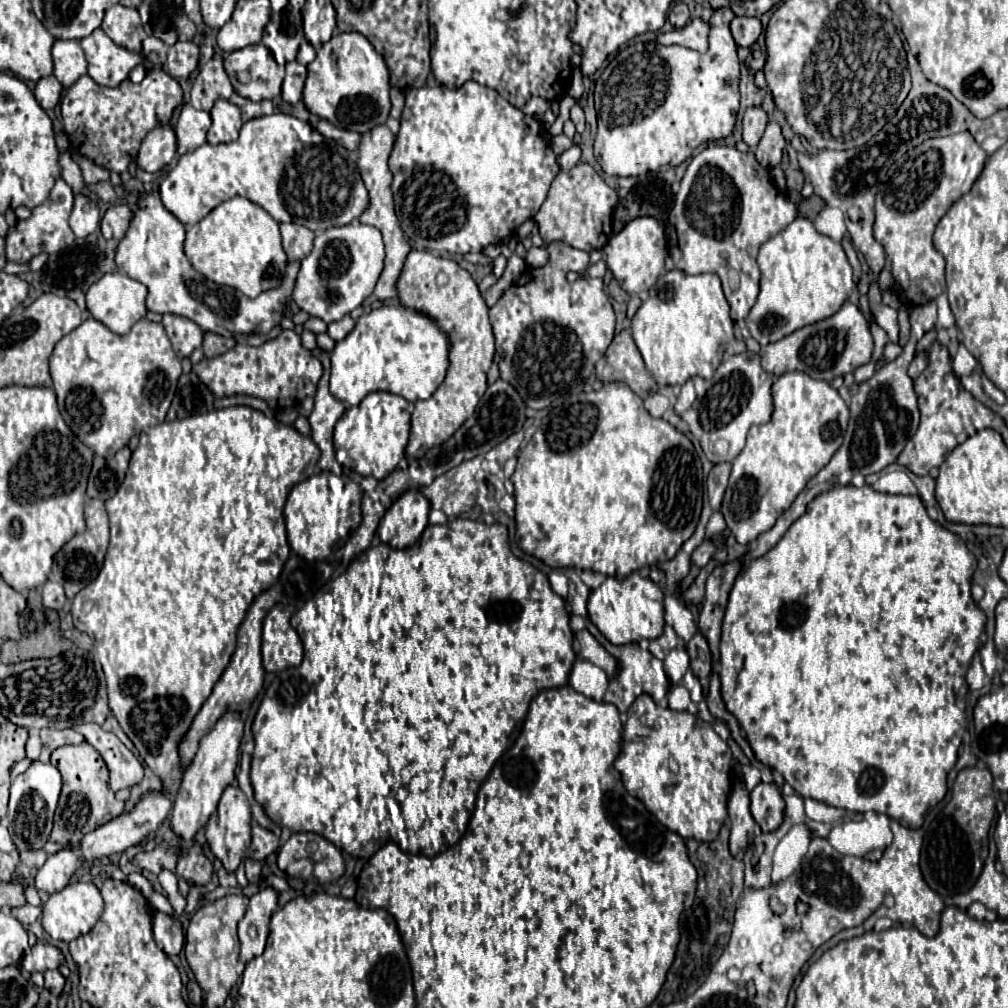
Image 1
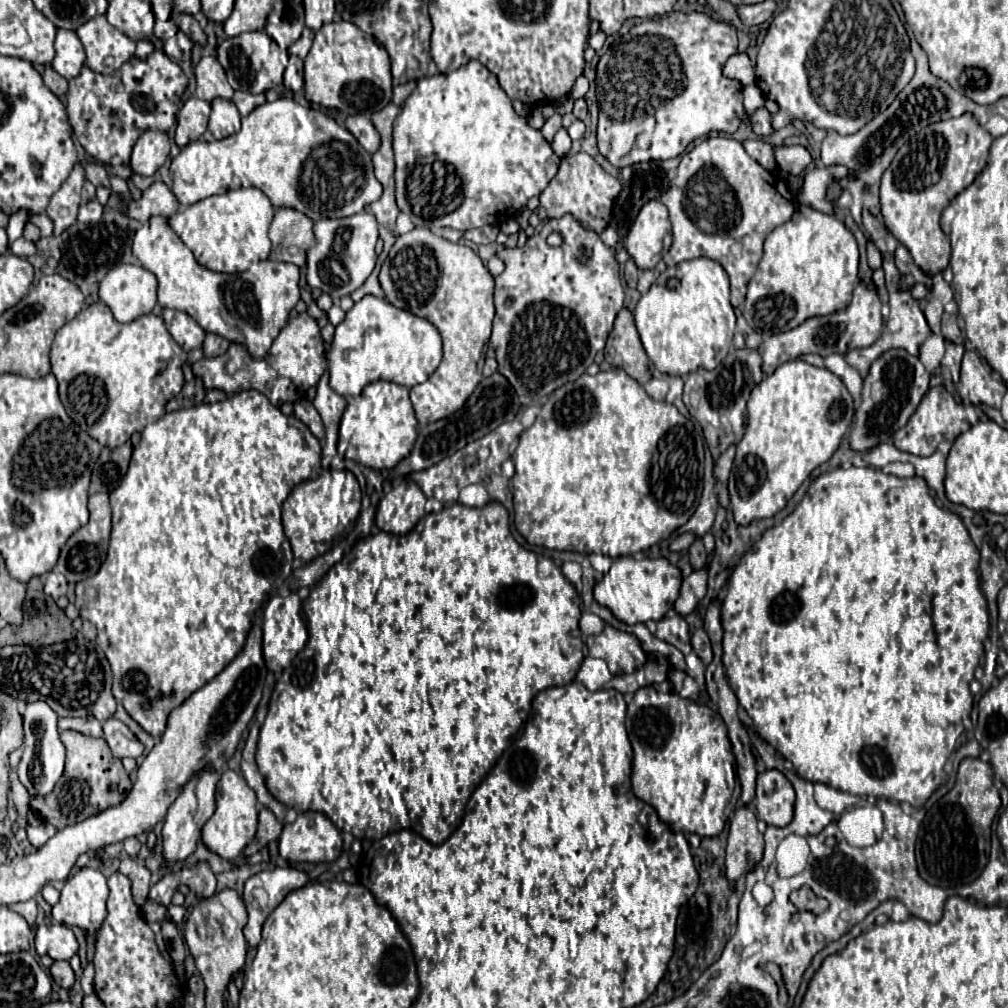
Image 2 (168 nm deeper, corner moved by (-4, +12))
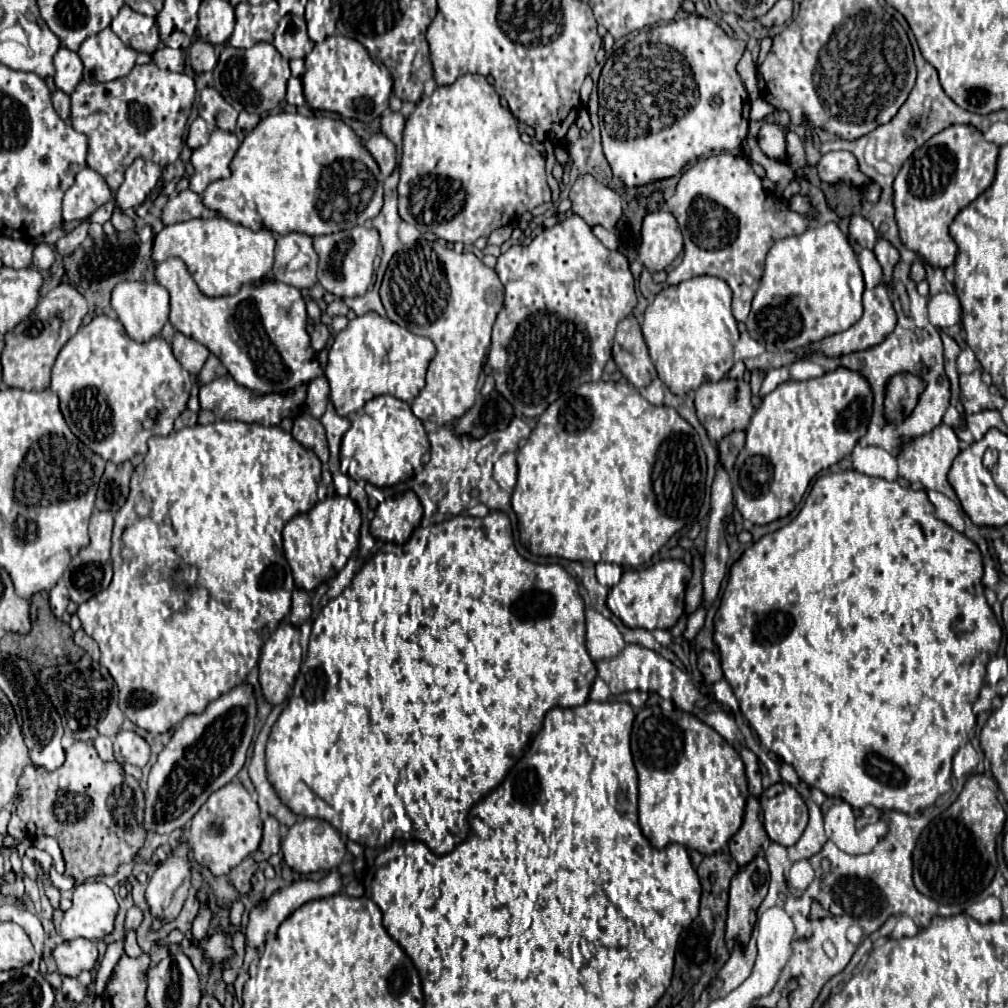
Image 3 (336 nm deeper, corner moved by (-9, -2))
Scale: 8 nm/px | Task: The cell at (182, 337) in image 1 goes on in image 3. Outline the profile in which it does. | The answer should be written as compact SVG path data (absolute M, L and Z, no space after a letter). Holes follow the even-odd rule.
M182 333L174 335L172 351L174 351L178 363L192 375L196 375L202 369L202 365L206 363L206 359L210 355L210 351L202 343L198 343L198 341L182 335Z

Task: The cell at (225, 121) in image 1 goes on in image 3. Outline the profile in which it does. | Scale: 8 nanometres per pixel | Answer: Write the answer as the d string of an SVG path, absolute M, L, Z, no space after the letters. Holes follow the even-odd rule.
M216 129L204 147L198 147L190 163L194 165L194 175L190 177L190 189L202 193L212 181L226 179L230 175L230 161L238 151L240 141L234 133Z

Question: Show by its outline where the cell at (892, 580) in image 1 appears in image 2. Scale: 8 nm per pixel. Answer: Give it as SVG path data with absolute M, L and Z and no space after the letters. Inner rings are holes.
M837 467L817 477L795 511L779 525L767 529L741 557L739 567L735 567L729 577L727 595L721 605L725 675L741 707L753 717L757 733L791 761L797 775L809 783L825 783L851 795L885 797L899 803L905 801L911 807L923 807L945 781L945 763L963 733L963 717L971 713L973 705L969 683L975 679L975 669L983 655L983 641L989 633L989 611L979 587L977 569L979 549L971 541L961 517L937 507L921 477L899 479L873 467Z

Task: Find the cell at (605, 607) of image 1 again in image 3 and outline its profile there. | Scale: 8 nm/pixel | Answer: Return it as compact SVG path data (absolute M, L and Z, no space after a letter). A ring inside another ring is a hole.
M666 559L652 567L628 569L622 573L620 583L612 589L612 601L608 593L608 605L626 627L642 627L642 629L670 629L676 625L680 615L684 615L684 589L690 579L692 569L680 559Z

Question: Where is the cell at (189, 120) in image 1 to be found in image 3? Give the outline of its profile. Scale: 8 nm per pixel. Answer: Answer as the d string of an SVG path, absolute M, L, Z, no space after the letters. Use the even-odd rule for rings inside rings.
M198 117L198 119L194 119L194 121L190 123L190 131L188 131L186 145L188 145L190 149L198 149L198 147L202 147L202 145L208 143L208 137L210 137L210 131L208 131L208 127L206 127L206 121Z

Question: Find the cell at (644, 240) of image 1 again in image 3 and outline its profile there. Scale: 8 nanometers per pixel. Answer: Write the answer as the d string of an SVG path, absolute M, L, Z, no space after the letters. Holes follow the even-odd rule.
M656 211L644 217L642 245L638 251L640 261L646 269L666 269L682 251L682 233L676 217L670 211Z

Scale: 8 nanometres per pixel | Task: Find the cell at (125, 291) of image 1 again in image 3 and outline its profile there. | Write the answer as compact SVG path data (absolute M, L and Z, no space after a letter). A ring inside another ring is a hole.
M124 281L114 287L112 291L112 309L116 311L118 319L122 321L126 333L138 341L150 341L152 337L160 335L164 323L168 321L168 311L170 311L170 297L166 287L160 283L138 283L138 281Z

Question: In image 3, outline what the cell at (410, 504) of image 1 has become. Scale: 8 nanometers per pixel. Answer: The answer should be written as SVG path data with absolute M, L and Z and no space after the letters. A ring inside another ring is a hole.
M404 491L382 501L374 519L370 521L370 533L378 541L406 543L410 533L422 519L422 505L414 491Z

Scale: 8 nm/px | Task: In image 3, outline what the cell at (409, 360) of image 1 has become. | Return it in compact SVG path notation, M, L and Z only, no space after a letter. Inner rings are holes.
M378 313L356 317L336 335L324 369L336 413L348 417L378 395L392 395L410 403L424 387L424 375L434 355L436 347L430 339L410 333Z

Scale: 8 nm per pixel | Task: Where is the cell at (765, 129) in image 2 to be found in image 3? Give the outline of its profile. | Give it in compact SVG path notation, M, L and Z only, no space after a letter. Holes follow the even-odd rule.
M764 123L762 125L758 145L770 159L776 159L776 161L782 161L782 163L786 161L788 143L786 143L786 137L784 137L784 131L776 123Z

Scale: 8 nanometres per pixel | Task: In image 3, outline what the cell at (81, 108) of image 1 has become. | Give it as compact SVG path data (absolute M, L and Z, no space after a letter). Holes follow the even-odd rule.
M154 63L136 65L126 77L114 79L110 83L88 83L80 81L76 91L70 95L72 99L72 127L88 137L88 167L98 171L110 189L118 189L124 179L124 169L136 159L142 157L146 161L156 163L158 167L166 167L174 163L182 151L182 135L184 127L194 103L194 79L184 73L172 73L158 69Z

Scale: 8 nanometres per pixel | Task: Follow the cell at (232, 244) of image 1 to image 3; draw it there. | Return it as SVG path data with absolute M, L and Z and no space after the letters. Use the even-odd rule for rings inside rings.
M224 217L190 219L184 223L166 225L152 245L152 261L178 257L186 263L192 279L206 297L234 295L242 285L254 283L272 271L274 235L270 231L252 231Z

